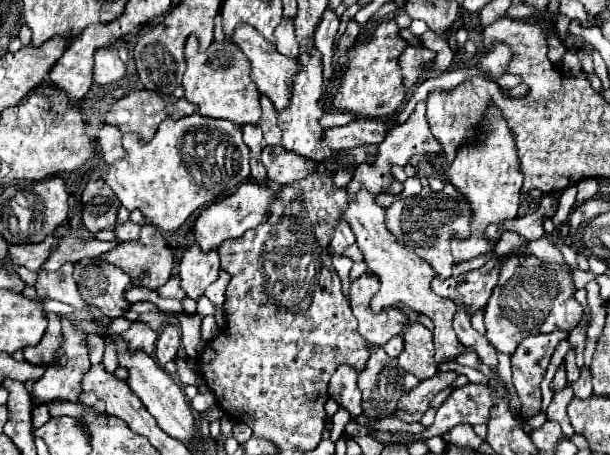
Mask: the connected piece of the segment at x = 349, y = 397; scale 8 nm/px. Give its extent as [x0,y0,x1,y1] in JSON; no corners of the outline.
[328,366,362,416]

